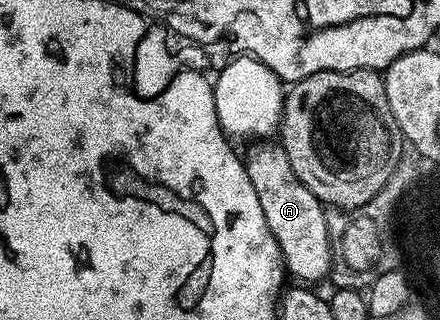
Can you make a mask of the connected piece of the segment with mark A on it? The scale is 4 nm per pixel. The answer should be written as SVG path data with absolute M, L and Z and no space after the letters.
M261 140L244 155L247 176L255 187L255 196L259 196L259 205L263 207L263 216L267 216L267 228L285 257L285 266L294 279L305 284L317 284L330 273L333 264L333 252L330 246L330 231L326 220L326 207L295 176L287 152L273 140Z

